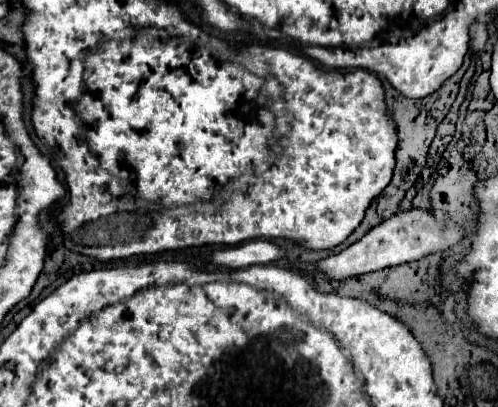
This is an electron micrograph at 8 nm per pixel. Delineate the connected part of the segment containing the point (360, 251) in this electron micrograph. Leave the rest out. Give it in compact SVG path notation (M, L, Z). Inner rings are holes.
M406 210L384 220L380 226L372 228L362 240L348 246L346 250L316 262L316 270L324 274L328 280L344 280L344 278L376 272L388 266L420 260L426 254L446 250L448 246L456 244L460 238L462 238L462 232L458 226L450 226L450 224L440 226L436 216L428 214L426 210Z

